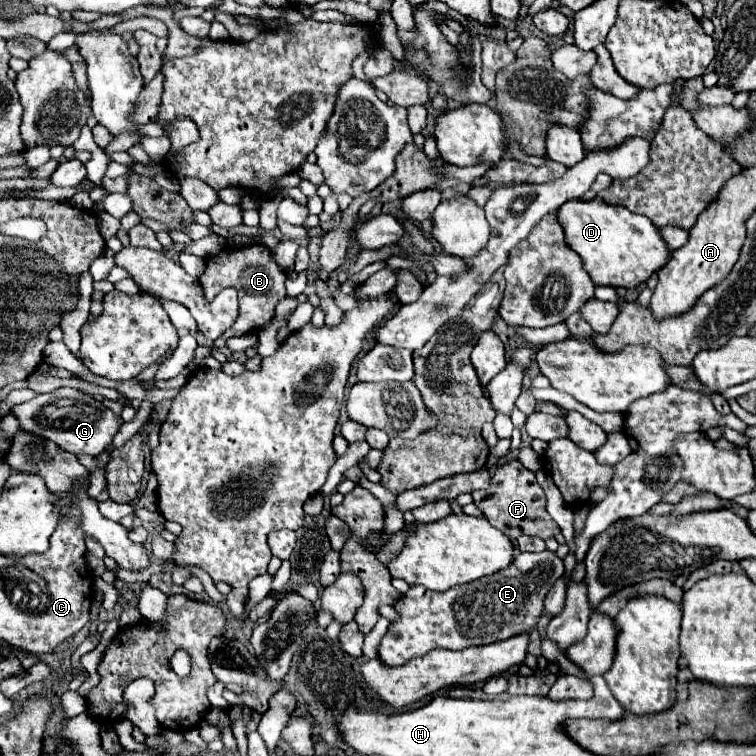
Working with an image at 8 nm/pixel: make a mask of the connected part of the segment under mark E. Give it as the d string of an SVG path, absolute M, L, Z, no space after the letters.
M542 550L542 552L518 552L514 558L514 564L510 564L508 568L504 568L492 576L474 580L470 584L454 586L446 592L432 592L432 590L426 590L424 586L412 586L402 596L402 600L394 606L398 610L400 618L394 624L390 624L386 636L382 638L382 644L378 650L380 660L388 666L402 666L408 660L412 660L416 656L424 656L434 648L464 650L468 646L484 646L484 644L508 640L512 636L530 634L540 620L542 602L546 598L546 592L562 576L564 576L564 560L552 550Z

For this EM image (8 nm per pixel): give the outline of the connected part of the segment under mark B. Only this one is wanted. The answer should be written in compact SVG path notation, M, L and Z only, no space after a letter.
M250 244L250 246L236 246L236 248L224 248L216 256L206 258L206 270L200 276L200 284L204 288L206 300L214 300L214 296L232 286L238 290L240 298L240 318L234 322L232 328L228 328L216 342L214 348L224 348L226 340L232 336L244 336L250 332L258 332L274 318L274 306L280 298L286 296L286 274L280 270L280 266L272 260L270 252L264 248L264 244Z

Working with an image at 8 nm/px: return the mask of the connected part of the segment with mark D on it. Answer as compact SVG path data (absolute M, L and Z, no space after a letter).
M600 198L588 202L570 200L562 204L558 220L564 226L566 242L580 254L584 268L596 286L636 288L648 282L652 274L658 274L668 264L672 254L670 248L666 248L660 230L654 228L646 216L632 214L622 206L606 204Z

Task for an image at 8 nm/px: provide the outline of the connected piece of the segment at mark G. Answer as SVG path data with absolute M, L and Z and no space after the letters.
M58 388L50 394L40 394L32 398L30 402L14 406L12 412L18 416L20 426L24 430L34 432L42 438L48 438L56 442L60 448L78 456L80 454L98 456L110 444L110 440L118 434L122 426L122 418L118 414L114 414L96 398L82 394L74 388Z

